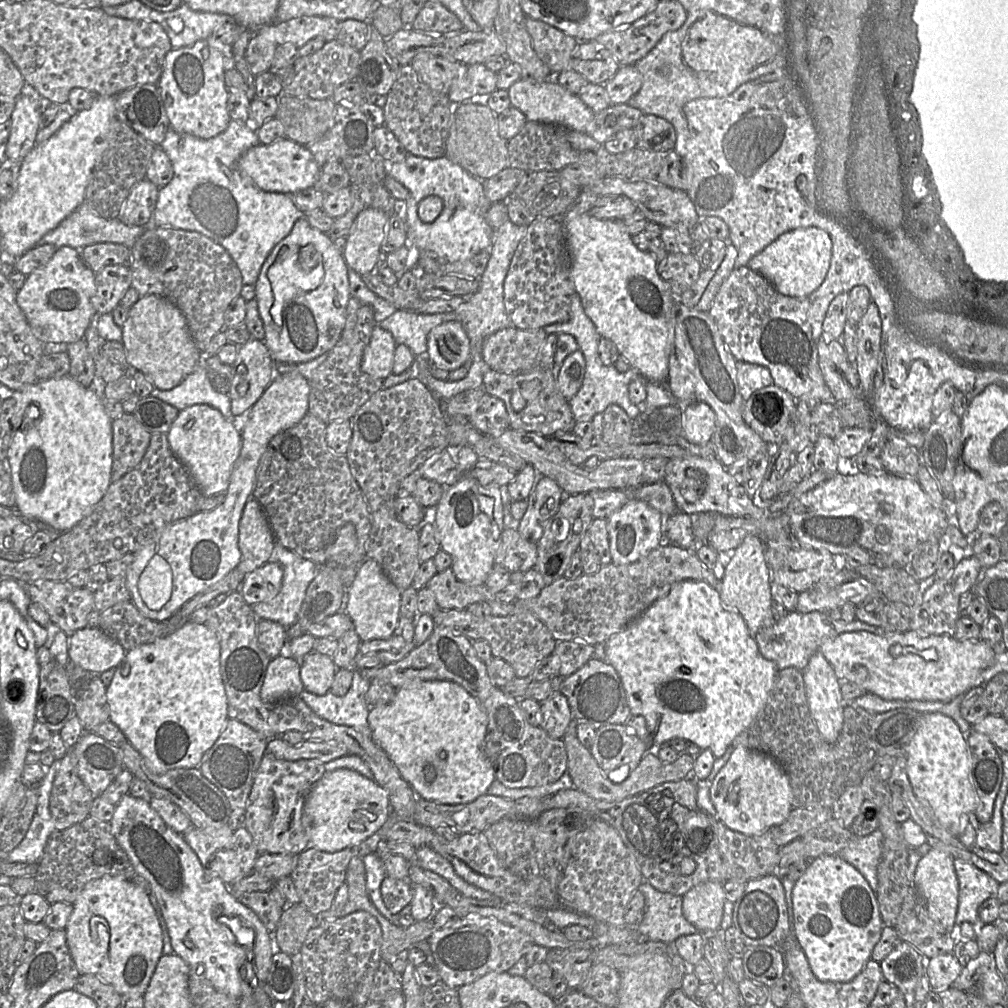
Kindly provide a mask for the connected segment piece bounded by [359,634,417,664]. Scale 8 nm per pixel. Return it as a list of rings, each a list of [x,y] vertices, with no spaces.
[[[394,634],[388,639],[373,639],[361,642],[359,652],[364,655],[375,656],[384,664],[390,664],[402,660],[416,646],[415,642],[407,642]]]

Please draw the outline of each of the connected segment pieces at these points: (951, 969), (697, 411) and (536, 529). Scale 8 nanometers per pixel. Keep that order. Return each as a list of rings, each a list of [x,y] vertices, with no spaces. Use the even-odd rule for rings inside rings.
[[[952,953],[941,954],[925,962],[925,972],[929,977],[931,989],[937,993],[950,988],[962,969],[963,967]]]
[[[704,402],[686,405],[682,413],[685,438],[695,445],[708,444],[715,431],[716,415]]]
[[[535,469],[534,484],[528,496],[528,507],[517,527],[520,535],[532,543],[537,543],[544,533],[546,523],[557,513],[562,501],[567,499],[568,494],[563,494],[557,482],[540,474]]]

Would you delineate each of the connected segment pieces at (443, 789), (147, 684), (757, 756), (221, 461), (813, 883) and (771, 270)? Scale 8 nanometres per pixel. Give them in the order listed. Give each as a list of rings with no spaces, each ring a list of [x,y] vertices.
[[[414,680],[396,689],[395,698],[369,711],[372,740],[388,755],[402,779],[418,798],[441,804],[467,804],[485,795],[496,780],[495,769],[486,754],[488,716],[476,698],[449,680]]]
[[[186,622],[171,634],[127,651],[107,687],[109,719],[141,753],[156,774],[177,768],[198,768],[229,720],[228,699],[221,674],[221,645],[207,624]]]
[[[743,745],[735,748],[729,761],[714,778],[709,793],[719,820],[729,829],[745,835],[760,835],[781,825],[793,810],[789,778],[778,761],[769,754]]]
[[[197,404],[180,411],[167,438],[172,452],[204,496],[226,492],[234,463],[240,454],[241,435],[219,410]]]
[[[824,855],[810,861],[792,890],[793,937],[820,981],[846,983],[871,959],[884,922],[876,894],[864,876],[840,855]]]
[[[817,227],[798,228],[780,235],[754,256],[747,267],[765,277],[780,294],[809,298],[827,275],[831,253],[832,241],[826,231]]]

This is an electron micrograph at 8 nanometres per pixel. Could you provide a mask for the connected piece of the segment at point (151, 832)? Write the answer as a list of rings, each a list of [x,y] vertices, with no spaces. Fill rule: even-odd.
[[[129,793],[124,795],[121,801],[116,805],[115,814],[112,820],[110,821],[110,824],[112,826],[113,834],[117,842],[128,855],[132,865],[136,870],[136,873],[143,876],[145,879],[147,879],[152,887],[152,890],[156,896],[157,902],[160,906],[163,918],[167,925],[167,929],[171,940],[171,945],[174,951],[173,954],[179,955],[189,965],[191,970],[196,970],[198,966],[203,966],[204,975],[207,978],[207,980],[211,983],[211,985],[217,991],[227,994],[233,999],[239,1000],[241,997],[241,984],[242,984],[241,974],[242,972],[244,972],[245,964],[253,964],[254,974],[257,980],[259,982],[266,983],[269,969],[272,962],[272,956],[275,951],[274,938],[272,936],[272,933],[270,933],[266,929],[262,921],[259,919],[259,917],[256,915],[256,913],[253,910],[251,910],[250,908],[242,904],[232,895],[228,884],[226,884],[220,877],[208,874],[205,871],[198,856],[184,840],[183,835],[175,832],[169,826],[167,826],[167,824],[159,816],[159,814],[151,807],[149,802],[140,798],[133,797]],[[219,916],[225,916],[227,918],[237,919],[238,921],[235,921],[235,922],[238,922],[238,924],[234,925],[233,924],[234,922],[231,922],[232,924],[230,928],[228,925],[220,923],[218,921]]]

